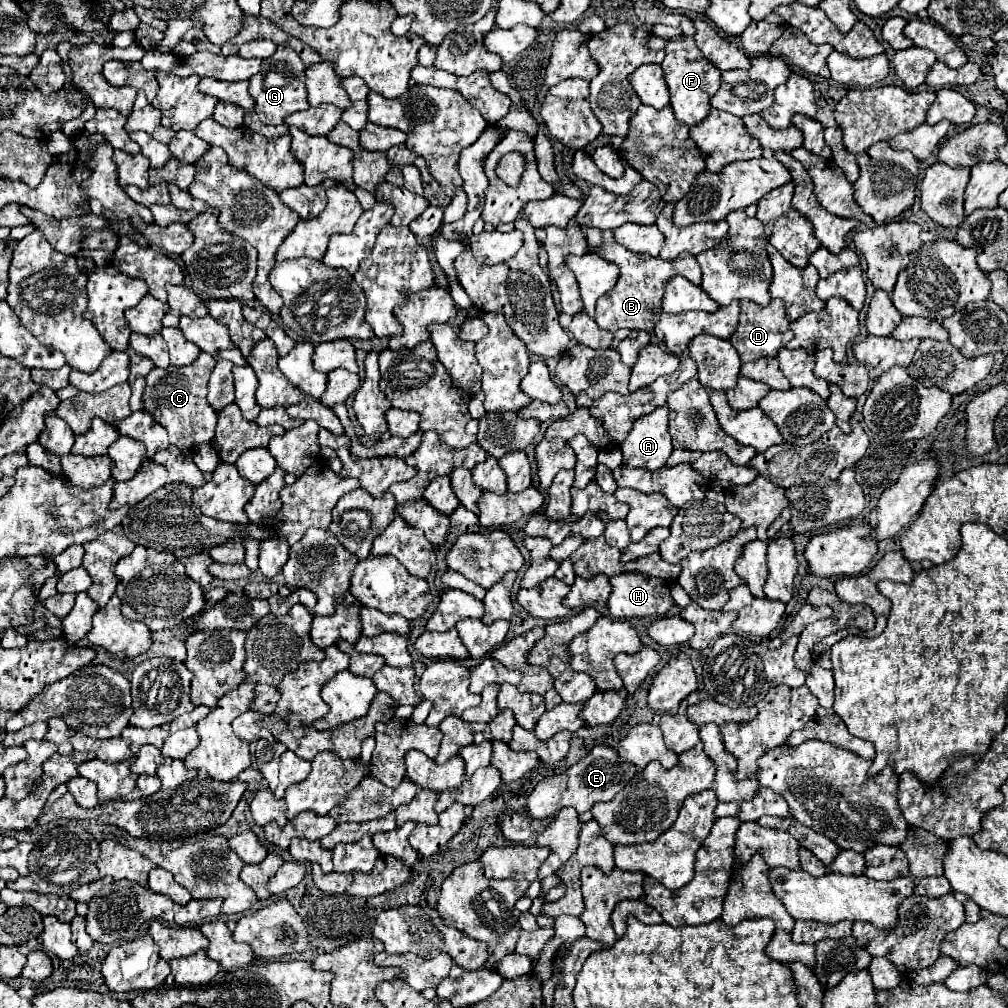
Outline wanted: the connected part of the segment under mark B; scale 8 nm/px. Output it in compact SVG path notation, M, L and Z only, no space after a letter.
M580 227L580 229L584 229L584 235L588 239L588 251L594 251L596 255L600 255L620 267L620 277L618 277L616 287L612 291L608 291L604 297L600 297L596 303L594 321L604 331L612 331L612 333L616 333L620 329L652 331L656 325L656 319L660 319L660 303L662 303L662 293L664 293L666 281L672 279L674 275L682 275L682 277L690 279L694 285L700 285L700 281L702 281L702 271L700 271L700 265L694 255L684 253L684 255L676 257L674 261L664 261L660 257L628 251L626 247L616 243L612 231L596 231L592 227Z

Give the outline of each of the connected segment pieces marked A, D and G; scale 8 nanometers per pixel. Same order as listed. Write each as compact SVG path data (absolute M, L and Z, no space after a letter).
M658 407L652 415L636 419L628 439L620 445L624 453L624 463L642 469L660 469L672 453L672 443L668 435L668 407Z
M772 299L764 307L760 307L758 303L752 303L752 301L740 301L740 307L742 307L740 325L734 331L734 335L730 337L730 343L738 351L742 363L756 361L756 359L762 359L762 357L776 357L778 351L782 347L786 347L786 343L794 337L792 331L790 331L790 321L786 319L784 303L780 299Z
M280 45L276 53L262 61L264 67L250 79L250 95L254 97L254 111L264 125L278 125L284 119L300 109L308 109L308 97L304 87L304 69L306 65L298 57L298 53L286 45Z

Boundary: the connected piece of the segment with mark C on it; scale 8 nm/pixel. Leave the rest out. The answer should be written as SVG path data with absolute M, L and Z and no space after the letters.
M202 351L192 365L176 367L172 371L172 377L158 377L156 367L148 373L142 403L144 403L144 409L152 415L152 419L156 419L156 423L160 423L168 431L172 445L190 449L214 437L218 415L206 401L206 385L214 365L216 365L214 357Z

